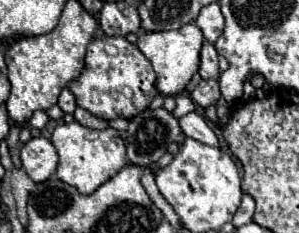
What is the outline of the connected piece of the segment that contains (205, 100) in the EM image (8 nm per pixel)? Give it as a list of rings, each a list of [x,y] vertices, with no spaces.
[[[202,79],[190,93],[190,99],[200,107],[210,107],[220,101],[220,87],[214,79]]]

